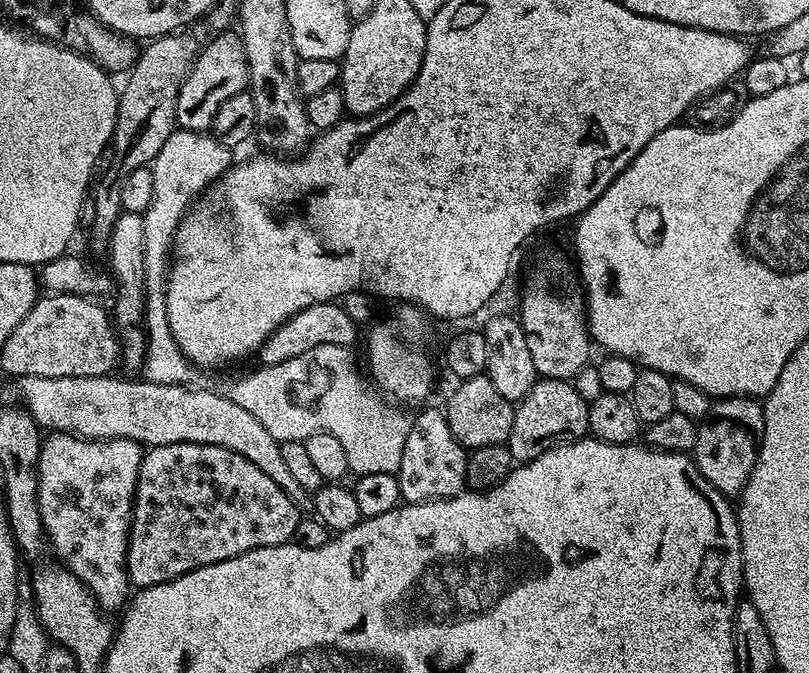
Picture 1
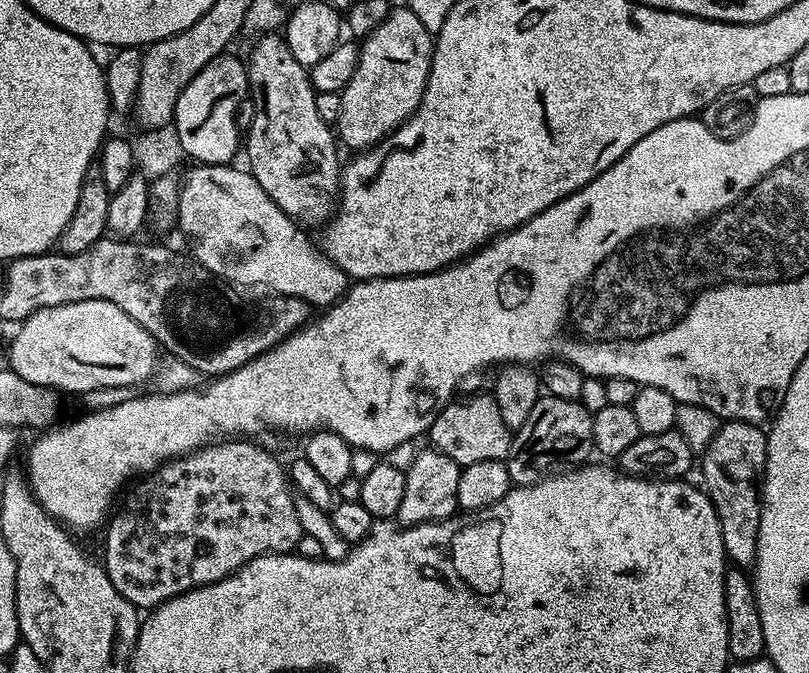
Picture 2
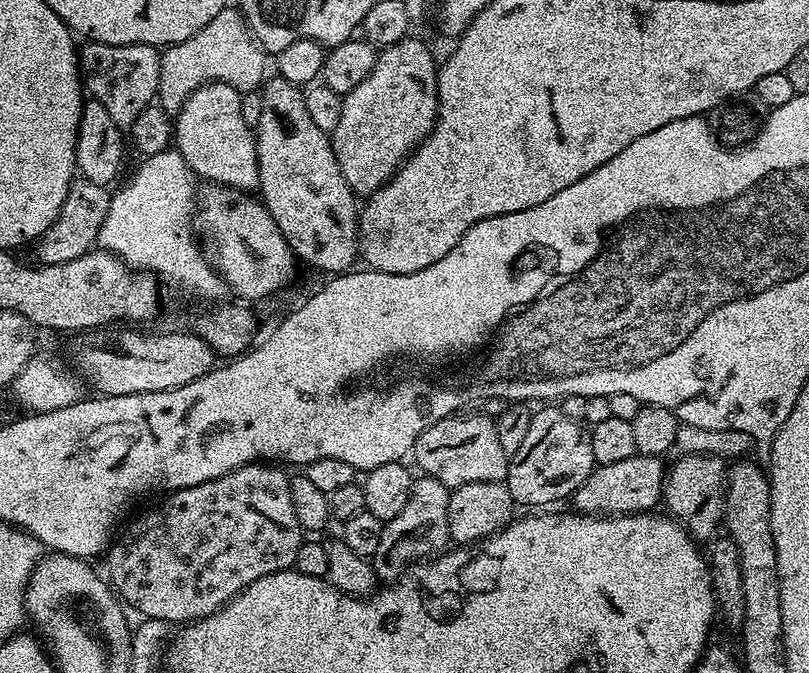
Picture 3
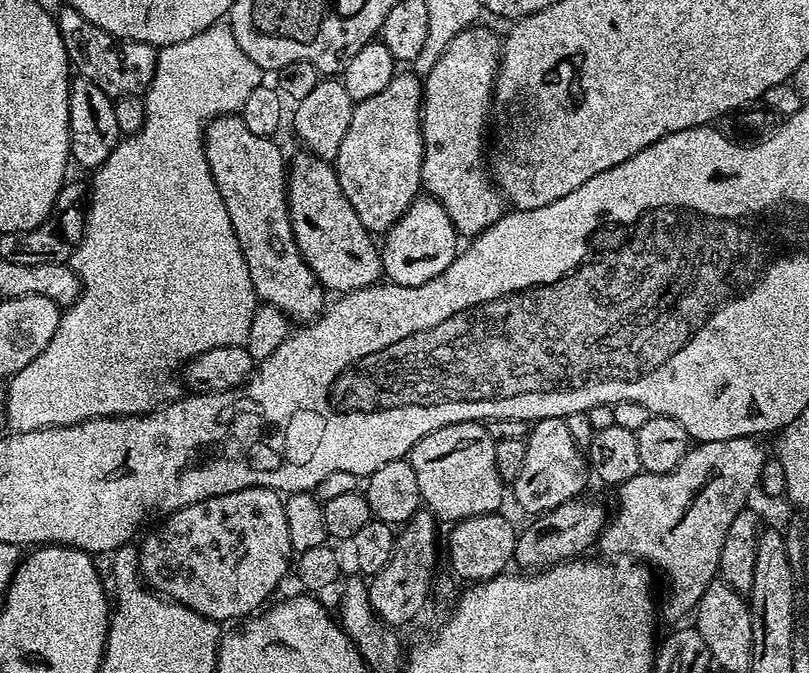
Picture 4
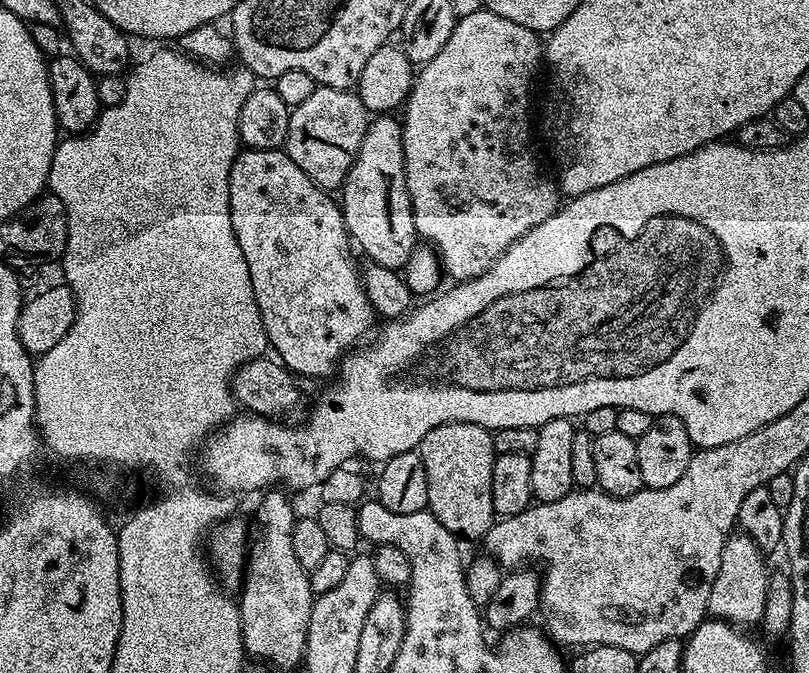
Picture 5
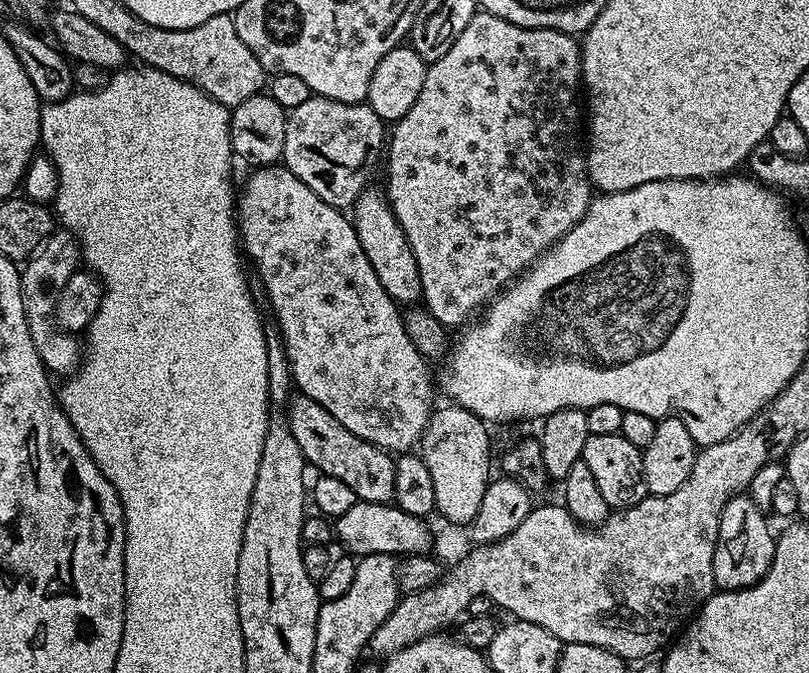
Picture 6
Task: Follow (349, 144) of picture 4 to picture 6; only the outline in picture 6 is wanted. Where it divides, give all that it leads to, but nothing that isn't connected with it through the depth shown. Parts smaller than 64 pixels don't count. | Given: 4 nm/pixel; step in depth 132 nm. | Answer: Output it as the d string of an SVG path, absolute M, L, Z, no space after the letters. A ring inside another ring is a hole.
M383 187L364 188L350 209L350 219L356 227L358 242L362 242L362 250L366 250L366 258L370 258L370 266L374 266L374 274L378 274L378 282L382 282L386 294L390 294L397 305L419 305L422 282L418 274L418 262L414 262L414 250L410 250L410 242L406 242L406 234L402 234L398 218L394 218L387 191Z

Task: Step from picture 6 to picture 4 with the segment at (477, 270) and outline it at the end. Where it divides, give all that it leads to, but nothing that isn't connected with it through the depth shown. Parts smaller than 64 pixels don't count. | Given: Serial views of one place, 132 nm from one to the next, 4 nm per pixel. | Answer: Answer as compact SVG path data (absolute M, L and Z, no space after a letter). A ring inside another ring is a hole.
M471 26L462 30L460 34L452 42L450 42L450 46L448 46L445 50L445 53L438 59L438 62L435 63L433 70L430 72L428 76L423 77L422 83L424 86L424 107L422 109L422 119L424 121L424 126L422 128L422 134L424 135L424 157L422 158L422 178L420 179L423 191L427 193L427 195L431 196L433 200L436 200L445 210L446 214L450 214L450 218L452 219L452 224L455 226L457 233L461 237L468 236L467 238L475 238L480 235L481 232L484 232L490 226L494 226L494 222L498 222L498 218L503 216L506 211L506 200L505 197L502 195L499 188L494 186L494 181L490 175L490 164L489 161L486 159L486 152L484 156L484 135L489 135L490 132L490 117L493 115L494 112L494 89L496 86L496 73L500 70L500 49L502 47L502 40L501 37L498 35L495 36L494 33L491 32L488 28L478 28L479 26Z

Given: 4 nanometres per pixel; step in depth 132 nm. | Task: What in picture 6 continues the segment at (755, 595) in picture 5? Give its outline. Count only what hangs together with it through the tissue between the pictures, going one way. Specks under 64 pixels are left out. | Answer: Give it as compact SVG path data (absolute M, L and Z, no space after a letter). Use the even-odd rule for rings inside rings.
M747 494L726 502L719 519L718 542L715 544L714 580L717 589L736 591L748 588L765 576L776 549L774 532L771 532L766 520L765 513Z

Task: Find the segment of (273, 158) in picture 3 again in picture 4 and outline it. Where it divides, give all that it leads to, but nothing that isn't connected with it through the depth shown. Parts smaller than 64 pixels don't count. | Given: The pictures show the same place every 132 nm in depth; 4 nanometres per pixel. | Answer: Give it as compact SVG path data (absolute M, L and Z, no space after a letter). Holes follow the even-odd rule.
M303 150L291 157L288 170L288 213L298 250L310 266L316 280L332 294L362 290L371 284L381 283L384 264L380 261L381 249L373 233L362 226L362 218L350 206L338 182L335 167L321 160L311 151Z

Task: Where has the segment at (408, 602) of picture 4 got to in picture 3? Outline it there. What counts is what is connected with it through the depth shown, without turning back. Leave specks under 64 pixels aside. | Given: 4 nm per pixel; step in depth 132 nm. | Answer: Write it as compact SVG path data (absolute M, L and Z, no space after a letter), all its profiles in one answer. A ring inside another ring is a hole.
M421 475L412 481L412 493L406 500L406 506L397 516L384 521L382 539L378 545L378 550L370 558L370 563L377 577L384 582L395 582L417 562L423 562L437 554L443 553L449 547L450 539L448 535L449 519L447 514L450 511L450 489L442 482L438 482L433 476Z

